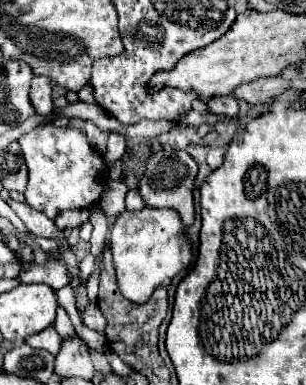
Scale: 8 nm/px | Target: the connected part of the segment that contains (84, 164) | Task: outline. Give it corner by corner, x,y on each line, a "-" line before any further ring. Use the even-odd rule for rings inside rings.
41,125
19,137
19,145
29,169
25,201
45,213
49,219
61,211
87,209
101,199
107,183
107,165
101,155
87,143
87,137
73,127

